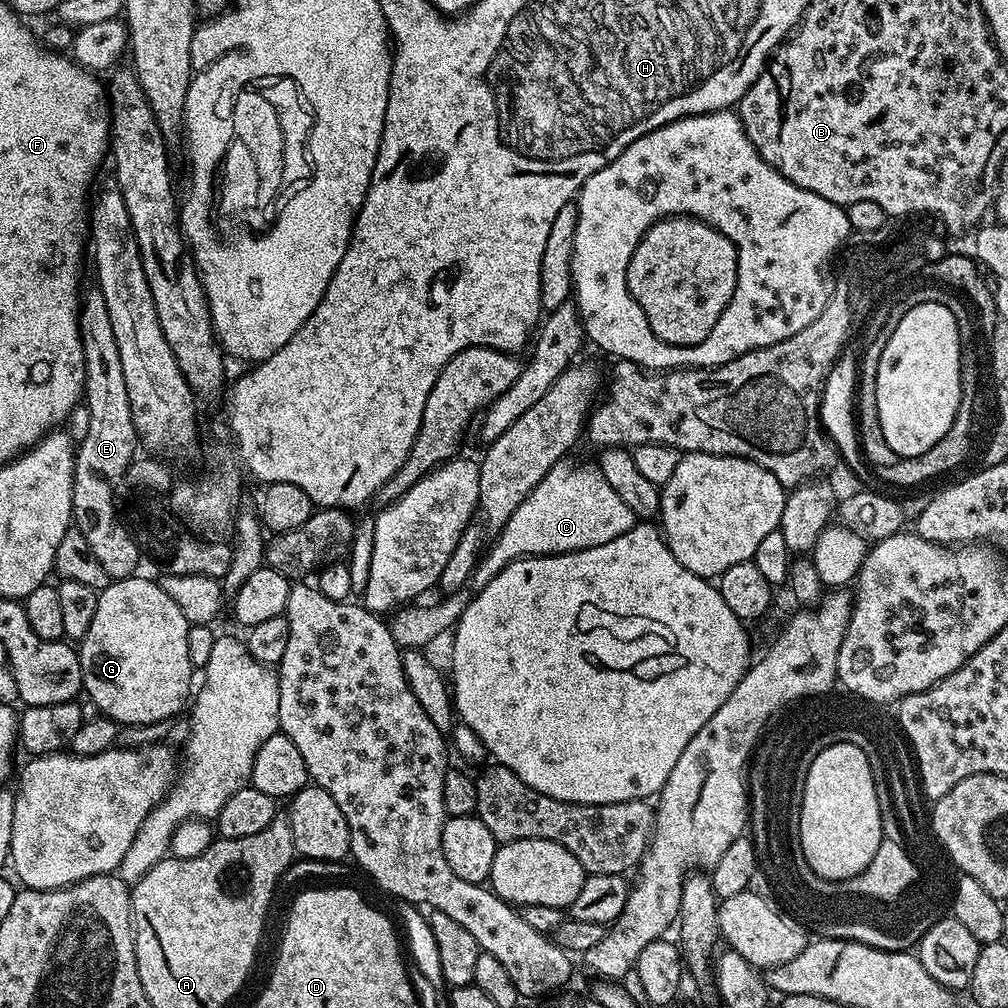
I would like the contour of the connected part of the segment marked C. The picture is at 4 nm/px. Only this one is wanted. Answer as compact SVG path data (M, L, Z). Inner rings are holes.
M568 458L559 460L546 478L534 486L526 502L510 514L510 522L506 522L504 529L495 533L493 540L496 541L493 544L491 541L490 547L476 561L476 568L468 579L469 589L485 588L507 564L515 560L526 556L557 556L563 552L602 546L602 542L614 542L614 538L626 534L637 523L630 506L614 494L599 467L571 464L570 461Z

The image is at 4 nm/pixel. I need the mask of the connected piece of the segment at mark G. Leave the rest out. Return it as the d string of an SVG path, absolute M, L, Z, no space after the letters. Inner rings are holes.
M140 575L113 579L107 586L99 589L98 606L94 609L90 630L86 630L86 634L78 642L83 691L87 699L98 706L101 717L108 717L120 726L162 722L179 716L184 699L186 704L193 691L194 669L190 653L186 650L186 634L190 626L186 618L182 618L182 610L178 610L177 604L166 595L166 590L162 590L155 579L147 580Z

